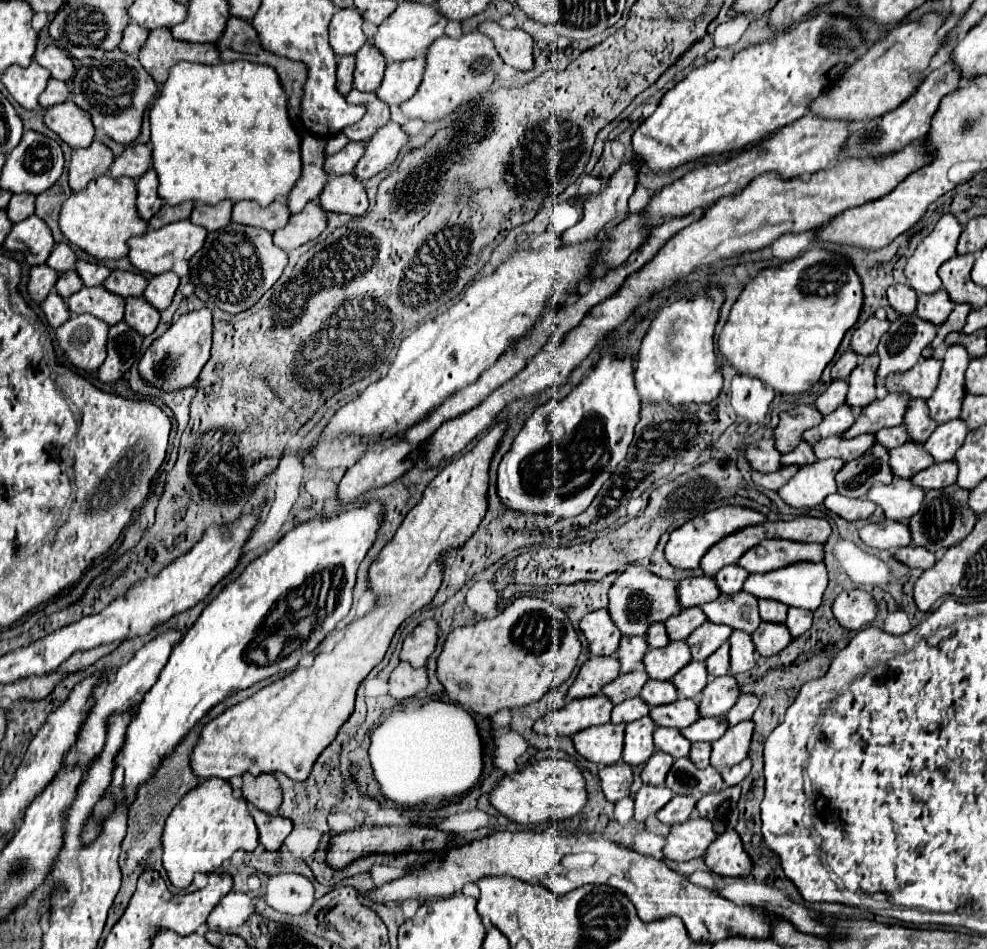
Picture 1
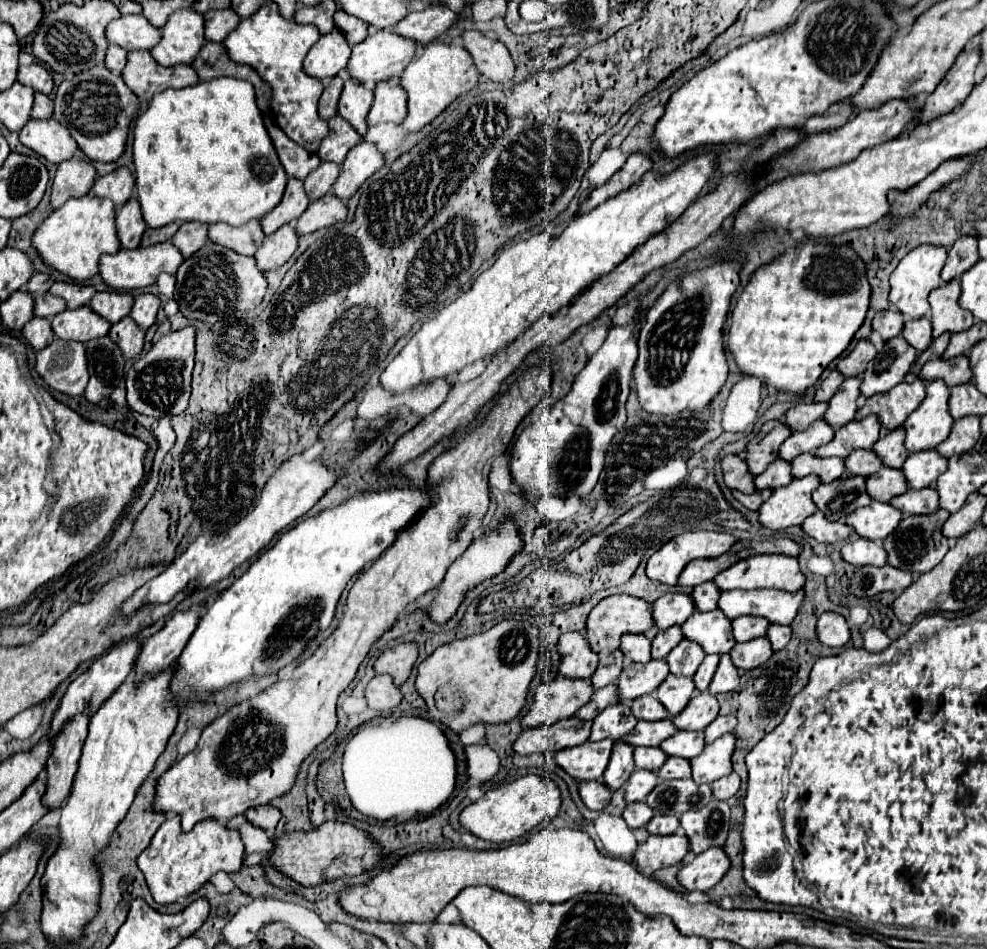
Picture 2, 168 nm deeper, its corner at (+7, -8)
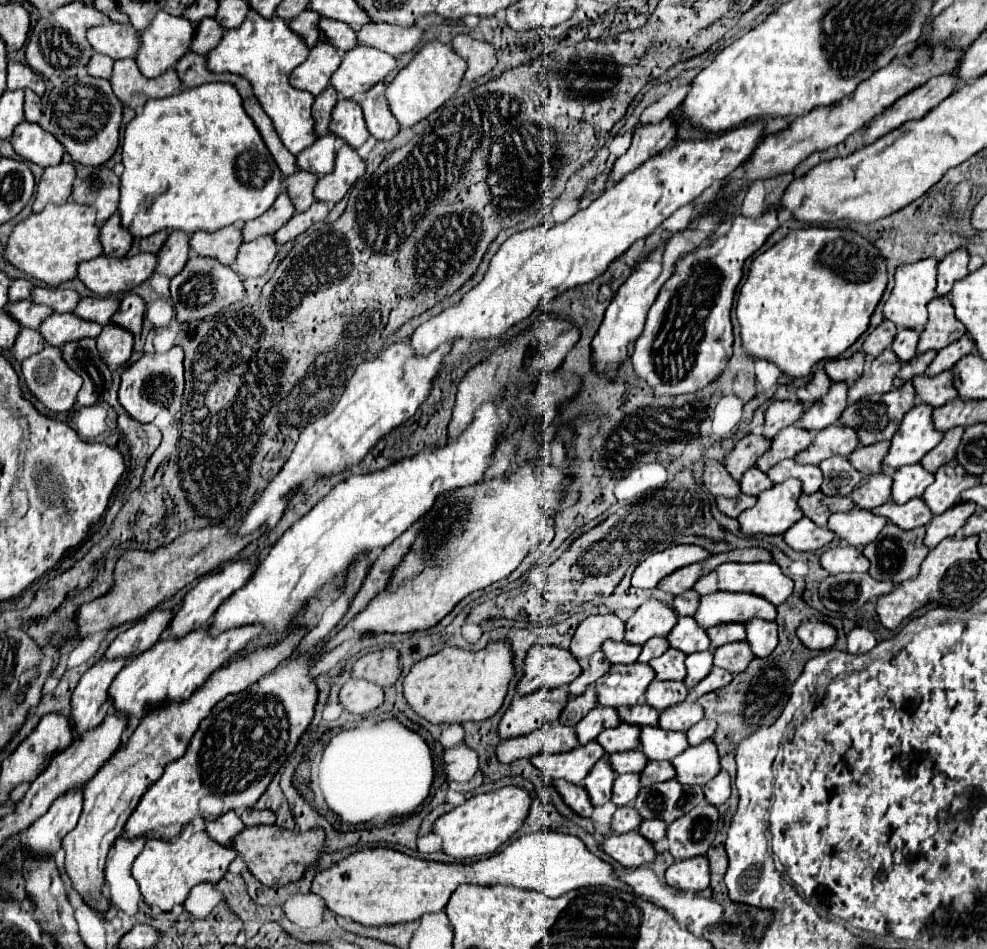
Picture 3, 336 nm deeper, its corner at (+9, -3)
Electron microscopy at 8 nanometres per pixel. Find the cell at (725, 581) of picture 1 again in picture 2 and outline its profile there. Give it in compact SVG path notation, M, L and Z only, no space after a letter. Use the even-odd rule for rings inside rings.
M705 582L705 584L699 584L693 588L693 604L695 604L695 610L697 612L709 612L709 610L715 610L717 608L717 600L719 600L719 590L713 582Z

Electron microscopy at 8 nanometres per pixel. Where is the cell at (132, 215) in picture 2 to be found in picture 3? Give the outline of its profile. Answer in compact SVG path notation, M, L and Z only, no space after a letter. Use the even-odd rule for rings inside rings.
M113 213L109 221L101 227L101 243L103 243L103 255L109 257L125 257L131 249L133 235L121 225L119 213Z

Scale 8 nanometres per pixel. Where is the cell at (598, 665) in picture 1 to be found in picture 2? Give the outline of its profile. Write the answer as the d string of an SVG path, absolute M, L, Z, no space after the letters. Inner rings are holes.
M555 678L549 684L547 700L543 700L541 692L535 692L535 700L529 712L521 720L523 730L555 724L559 720L575 716L575 712L589 702L591 694L593 694L593 686L589 680Z

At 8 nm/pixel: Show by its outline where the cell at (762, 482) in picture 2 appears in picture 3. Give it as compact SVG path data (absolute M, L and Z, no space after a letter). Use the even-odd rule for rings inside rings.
M751 467L749 471L745 471L745 475L741 477L739 483L741 483L741 491L745 495L759 495L761 491L765 491L773 485L769 475L763 473L759 467Z

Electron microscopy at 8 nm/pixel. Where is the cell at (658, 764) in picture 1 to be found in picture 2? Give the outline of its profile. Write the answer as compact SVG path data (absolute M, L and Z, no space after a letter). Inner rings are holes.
M635 770L625 784L625 802L643 802L645 796L655 788L657 776L649 770Z

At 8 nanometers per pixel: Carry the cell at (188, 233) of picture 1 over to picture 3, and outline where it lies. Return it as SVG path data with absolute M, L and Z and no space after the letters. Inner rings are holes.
M139 253L133 257L99 255L79 265L79 279L97 295L127 293L155 273L157 255Z

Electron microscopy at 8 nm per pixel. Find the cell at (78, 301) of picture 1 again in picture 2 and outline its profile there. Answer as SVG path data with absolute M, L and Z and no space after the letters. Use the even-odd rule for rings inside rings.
M81 306L75 310L65 310L51 320L53 334L61 340L77 340L89 342L93 338L101 338L109 332L111 324L101 320L89 306Z

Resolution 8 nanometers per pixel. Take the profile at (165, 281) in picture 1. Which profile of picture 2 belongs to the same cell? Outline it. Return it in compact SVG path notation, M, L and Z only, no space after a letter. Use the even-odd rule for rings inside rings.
M141 294L141 296L135 298L135 304L133 304L129 316L137 322L137 326L141 330L147 330L149 326L155 324L155 316L157 316L159 306L161 306L159 296L155 296L155 294Z

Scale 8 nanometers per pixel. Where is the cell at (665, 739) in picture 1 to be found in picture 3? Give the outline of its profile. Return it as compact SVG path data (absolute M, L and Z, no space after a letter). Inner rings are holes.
M621 751L619 755L611 755L611 765L617 773L641 773L647 765L647 757L643 751Z

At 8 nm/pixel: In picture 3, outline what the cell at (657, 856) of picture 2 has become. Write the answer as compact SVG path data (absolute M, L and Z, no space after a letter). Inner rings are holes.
M631 831L631 833L611 833L605 843L603 849L621 865L625 867L639 867L639 865L647 865L653 863L657 857L657 849L651 841L647 841L641 833Z

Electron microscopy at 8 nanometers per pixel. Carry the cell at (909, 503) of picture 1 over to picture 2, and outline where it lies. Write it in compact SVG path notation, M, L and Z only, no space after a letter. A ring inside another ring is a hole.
M871 502L865 508L857 508L857 512L849 514L845 524L849 524L857 536L867 540L883 540L887 538L897 524L901 522L901 512L891 504Z

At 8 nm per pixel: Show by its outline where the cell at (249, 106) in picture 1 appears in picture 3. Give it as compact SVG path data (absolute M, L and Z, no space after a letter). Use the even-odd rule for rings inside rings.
M203 83L171 97L149 99L125 127L123 165L119 213L123 227L127 227L135 237L147 237L161 229L195 233L199 229L217 231L227 225L241 227L263 215L281 191L281 171L263 143L253 119L245 113L237 87L231 83ZM239 163L249 165L249 175L261 175L257 187L239 179Z

